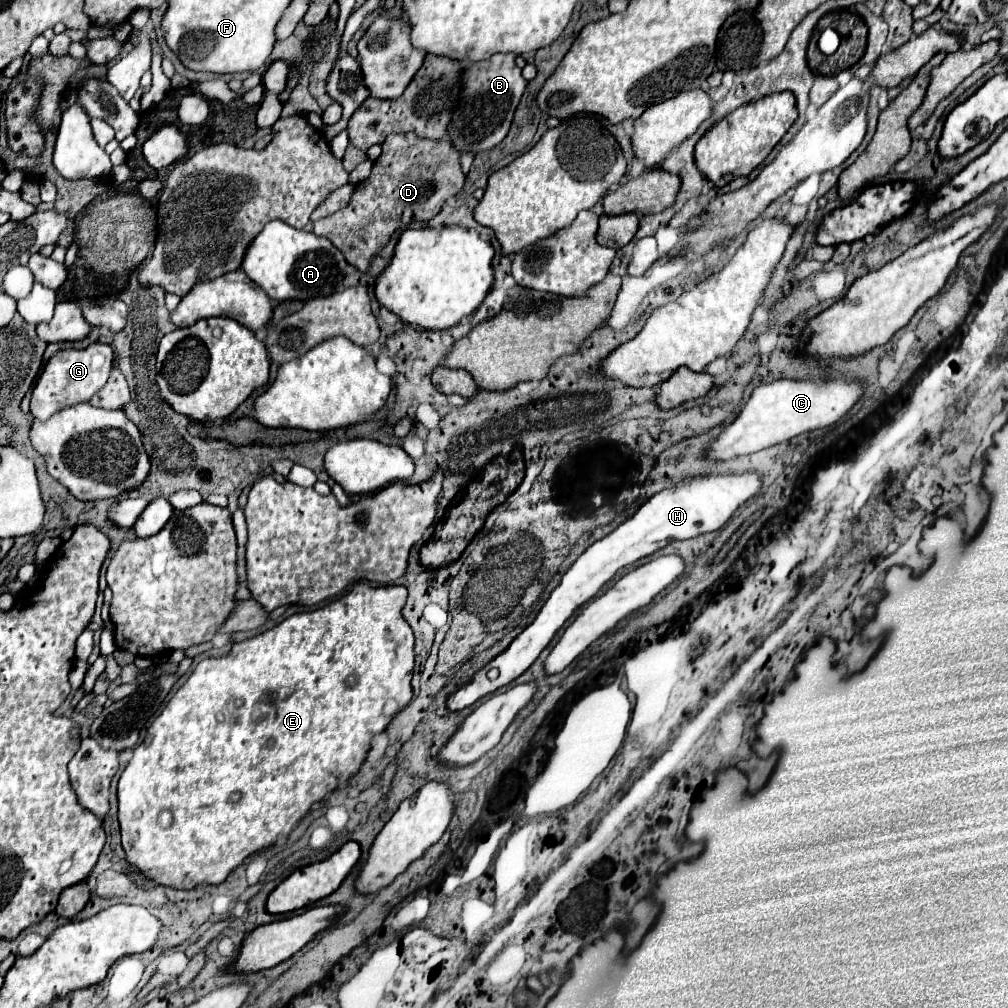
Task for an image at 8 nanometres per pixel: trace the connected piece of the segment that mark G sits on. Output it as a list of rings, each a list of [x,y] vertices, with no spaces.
[[[91,344],[85,350],[61,350],[51,356],[51,360],[45,364],[33,394],[31,394],[31,414],[39,420],[51,418],[55,412],[87,402],[93,392],[101,390],[109,378],[113,362],[113,348],[107,344]]]

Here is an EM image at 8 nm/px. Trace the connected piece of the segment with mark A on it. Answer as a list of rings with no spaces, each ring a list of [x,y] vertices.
[[[277,220],[265,224],[263,232],[251,242],[241,270],[273,300],[305,302],[333,294],[337,290],[337,282],[341,282],[347,274],[347,260],[325,236],[317,236],[309,230],[297,230],[283,220]]]

